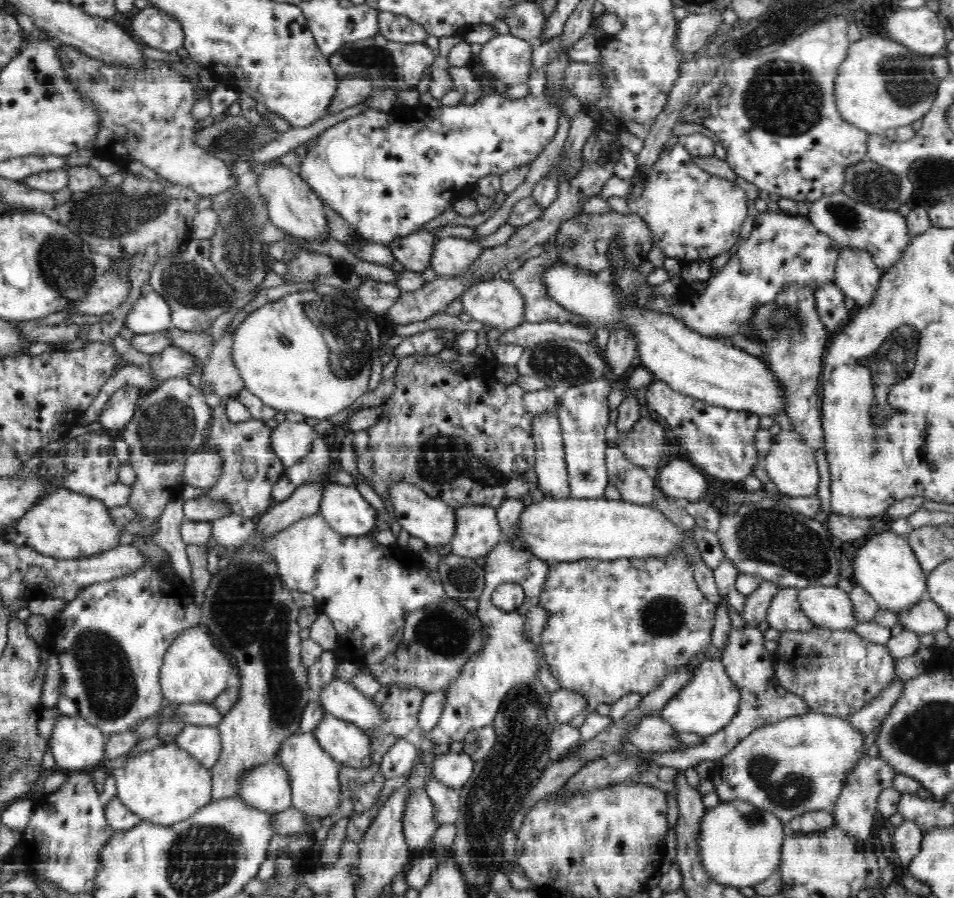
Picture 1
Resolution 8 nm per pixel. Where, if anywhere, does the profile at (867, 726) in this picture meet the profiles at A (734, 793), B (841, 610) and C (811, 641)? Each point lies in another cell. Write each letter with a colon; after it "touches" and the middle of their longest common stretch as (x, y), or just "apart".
A: touches (853, 724)
B: apart
C: touches (874, 699)

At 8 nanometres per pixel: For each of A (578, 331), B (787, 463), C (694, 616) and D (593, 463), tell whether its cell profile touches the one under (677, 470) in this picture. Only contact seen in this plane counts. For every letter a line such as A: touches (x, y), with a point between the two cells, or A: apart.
A: apart
B: apart
C: apart
D: apart

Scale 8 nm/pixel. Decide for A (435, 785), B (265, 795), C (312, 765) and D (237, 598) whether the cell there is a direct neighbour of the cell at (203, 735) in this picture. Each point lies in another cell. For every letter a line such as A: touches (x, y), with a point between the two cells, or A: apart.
A: apart
B: apart
C: apart
D: touches (220, 744)

